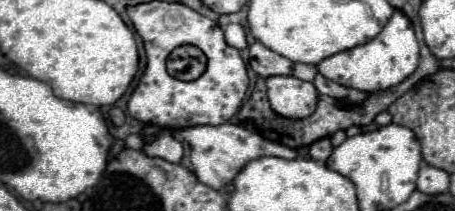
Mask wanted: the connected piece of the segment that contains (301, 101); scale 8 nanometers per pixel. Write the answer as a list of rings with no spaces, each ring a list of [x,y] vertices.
[[[270,76],[266,88],[272,110],[284,118],[308,118],[316,110],[318,92],[312,82],[294,76]]]

